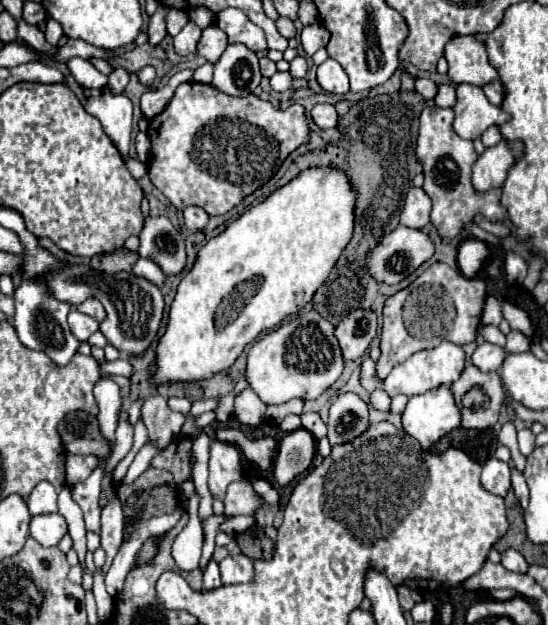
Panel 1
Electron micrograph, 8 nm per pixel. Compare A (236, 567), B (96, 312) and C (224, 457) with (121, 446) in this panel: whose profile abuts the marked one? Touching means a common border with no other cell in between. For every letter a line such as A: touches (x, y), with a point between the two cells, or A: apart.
A: apart
B: apart
C: apart

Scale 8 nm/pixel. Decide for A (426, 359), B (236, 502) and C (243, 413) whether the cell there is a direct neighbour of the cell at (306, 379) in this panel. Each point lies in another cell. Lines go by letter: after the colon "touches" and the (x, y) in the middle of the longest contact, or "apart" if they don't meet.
A: apart
B: apart
C: touches (258, 395)

